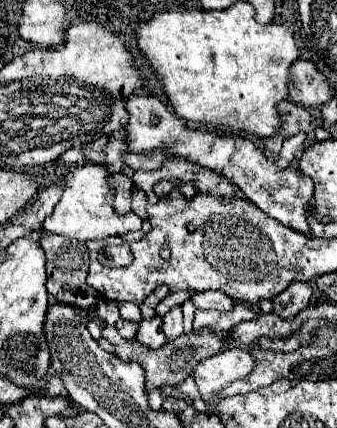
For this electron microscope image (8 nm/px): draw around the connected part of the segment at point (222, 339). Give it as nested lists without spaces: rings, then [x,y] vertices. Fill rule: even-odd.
[[[103,324],[103,338],[107,338],[113,346],[115,346],[115,354],[125,360],[125,362],[139,362],[145,368],[145,386],[147,390],[159,388],[159,386],[175,386],[179,382],[183,382],[187,376],[191,376],[191,372],[195,370],[195,364],[199,364],[201,360],[215,356],[219,352],[223,352],[229,344],[231,344],[231,332],[213,332],[211,328],[201,328],[201,330],[193,330],[191,334],[181,334],[179,338],[165,342],[161,348],[151,350],[151,348],[143,348],[143,344],[139,344],[137,340],[125,340],[117,334],[115,326],[107,326]]]

